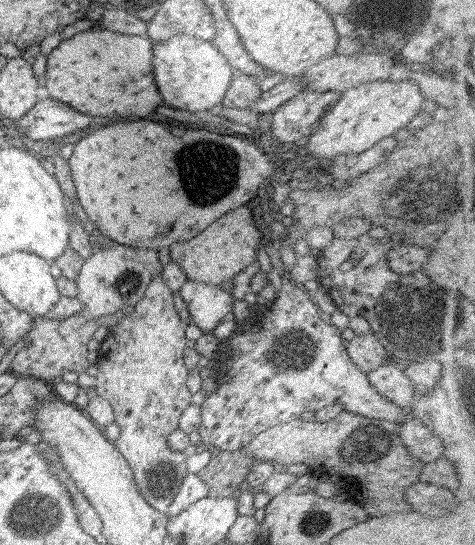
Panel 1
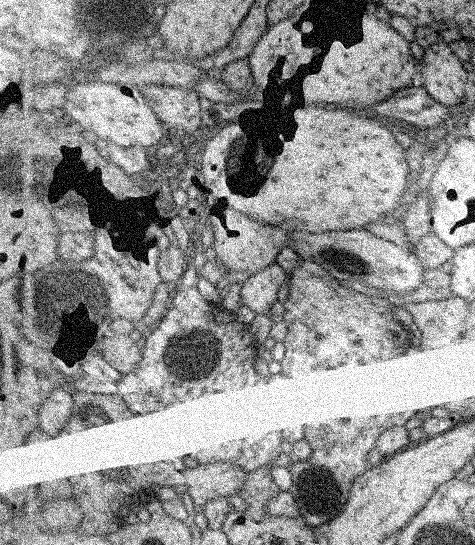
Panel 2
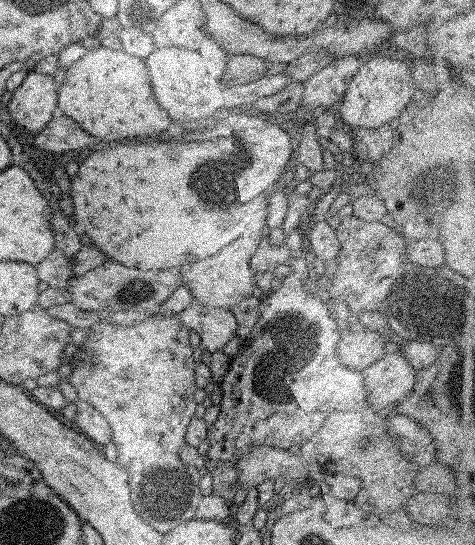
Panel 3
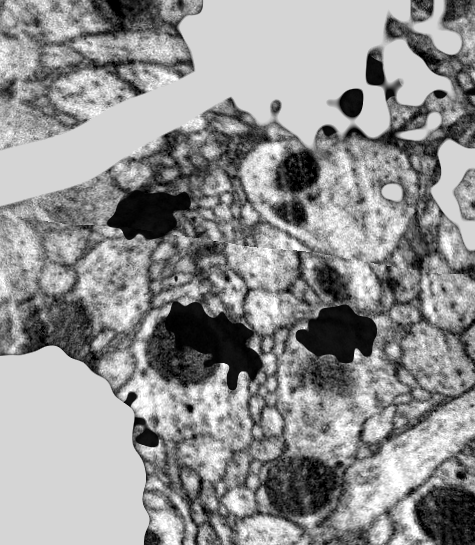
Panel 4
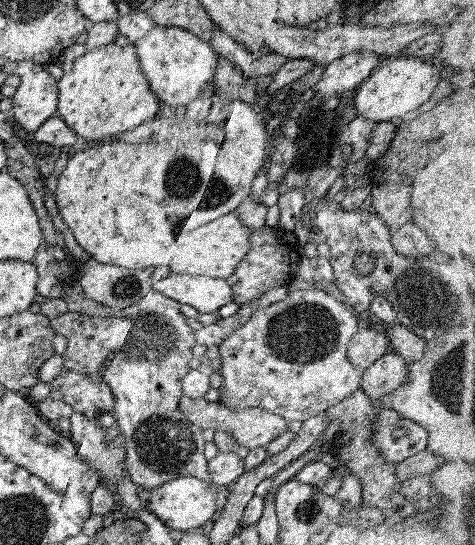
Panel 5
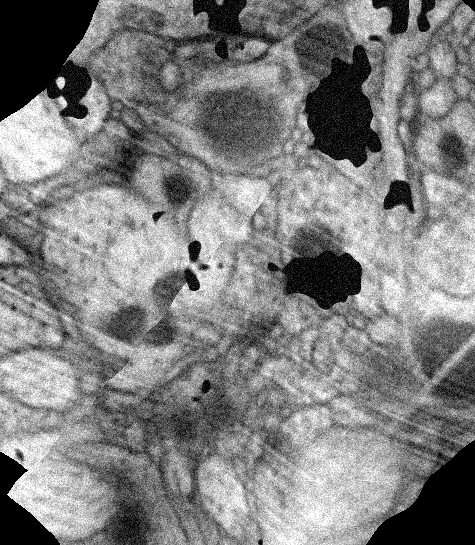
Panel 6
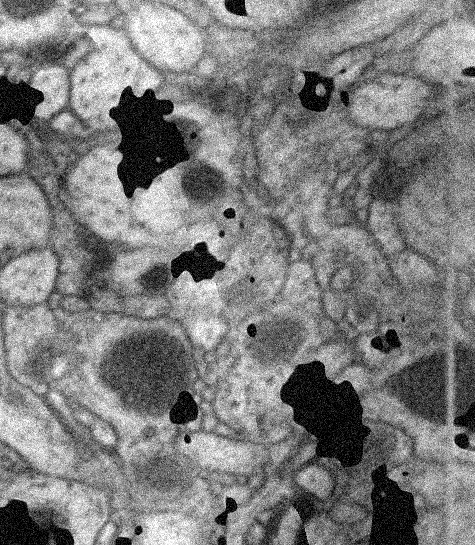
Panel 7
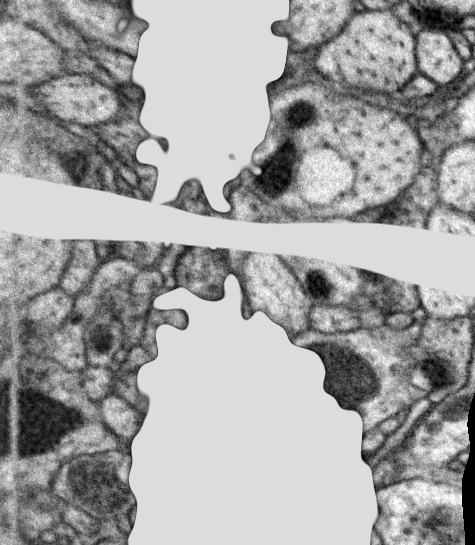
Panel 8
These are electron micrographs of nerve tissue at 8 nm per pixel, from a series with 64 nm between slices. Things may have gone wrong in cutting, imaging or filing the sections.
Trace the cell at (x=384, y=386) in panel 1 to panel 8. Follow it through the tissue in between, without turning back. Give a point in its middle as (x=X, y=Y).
(x=126, y=422)

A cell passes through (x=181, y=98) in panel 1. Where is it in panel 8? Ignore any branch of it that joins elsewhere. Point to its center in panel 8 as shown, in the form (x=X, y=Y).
(x=316, y=13)

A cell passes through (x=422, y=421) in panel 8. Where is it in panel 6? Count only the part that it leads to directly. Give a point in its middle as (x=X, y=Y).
(x=176, y=11)

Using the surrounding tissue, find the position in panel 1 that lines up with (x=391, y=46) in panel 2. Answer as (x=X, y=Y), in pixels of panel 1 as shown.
(x=68, y=59)

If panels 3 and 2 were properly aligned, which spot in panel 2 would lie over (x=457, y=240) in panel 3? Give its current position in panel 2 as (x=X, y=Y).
(x=43, y=232)

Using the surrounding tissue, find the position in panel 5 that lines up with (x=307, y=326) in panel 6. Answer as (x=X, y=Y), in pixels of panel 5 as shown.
(x=334, y=274)

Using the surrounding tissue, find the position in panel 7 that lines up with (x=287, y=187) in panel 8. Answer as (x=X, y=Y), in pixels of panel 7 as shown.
(x=184, y=190)

